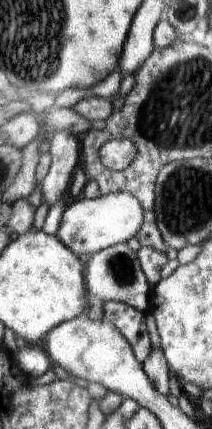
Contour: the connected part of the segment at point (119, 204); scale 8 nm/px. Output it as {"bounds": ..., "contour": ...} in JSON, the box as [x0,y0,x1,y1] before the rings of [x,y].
{"bounds":[57,192,144,258],"contour":[[[114,192],[93,199],[75,200],[66,207],[57,230],[62,244],[74,254],[87,258],[104,248],[128,242],[144,222],[144,212],[140,202],[127,192]]]}

